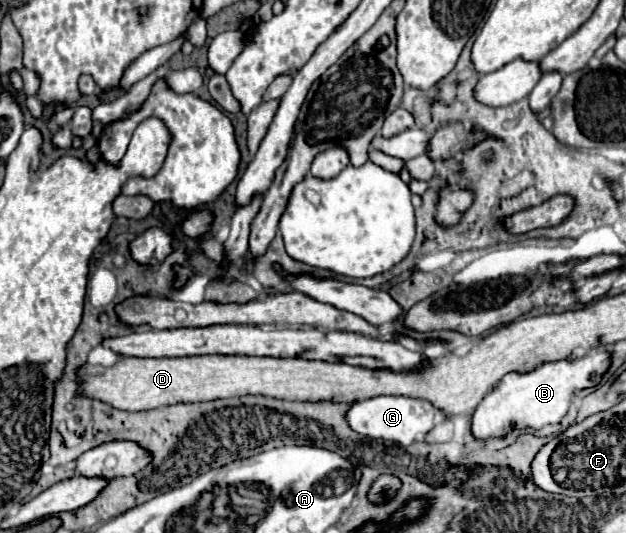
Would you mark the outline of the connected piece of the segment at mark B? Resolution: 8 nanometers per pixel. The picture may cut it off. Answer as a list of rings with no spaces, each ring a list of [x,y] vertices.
[[[601,351],[595,357],[577,357],[573,361],[557,361],[545,363],[539,369],[519,375],[507,373],[499,385],[479,403],[473,415],[473,435],[475,437],[489,437],[489,435],[503,435],[511,427],[517,429],[539,429],[547,423],[559,423],[567,411],[575,389],[585,389],[593,383],[593,373],[603,375],[609,367],[609,353]]]

